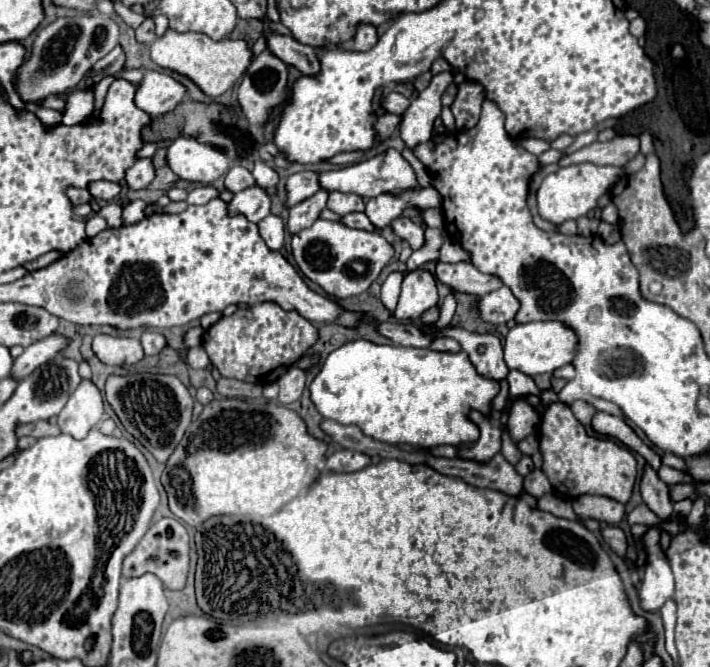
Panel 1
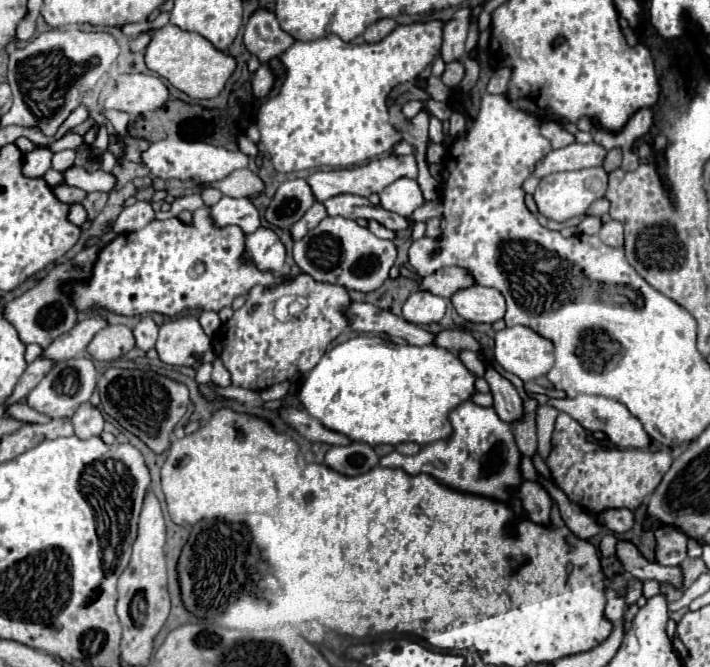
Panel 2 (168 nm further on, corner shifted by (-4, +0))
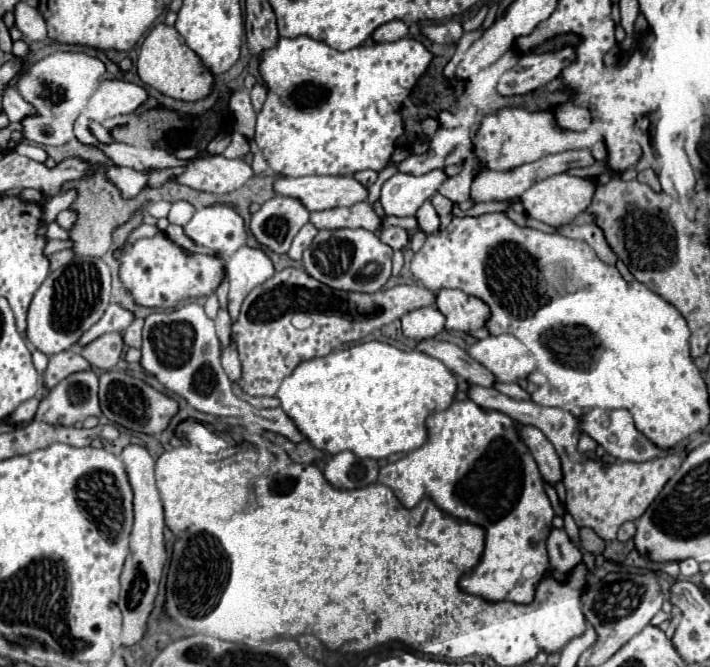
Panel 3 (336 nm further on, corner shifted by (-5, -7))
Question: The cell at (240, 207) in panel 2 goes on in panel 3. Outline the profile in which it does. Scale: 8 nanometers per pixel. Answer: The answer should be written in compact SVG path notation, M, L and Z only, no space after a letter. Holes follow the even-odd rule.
M203 207L197 209L189 223L183 225L183 233L195 243L221 257L231 257L245 245L247 231L243 219L231 207Z

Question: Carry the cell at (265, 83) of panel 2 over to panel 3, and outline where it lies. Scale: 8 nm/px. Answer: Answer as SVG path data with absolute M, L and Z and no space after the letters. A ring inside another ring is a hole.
M255 85L251 89L251 103L253 103L253 109L259 113L259 109L263 107L263 101L265 101L265 95L267 95L267 89L263 85Z

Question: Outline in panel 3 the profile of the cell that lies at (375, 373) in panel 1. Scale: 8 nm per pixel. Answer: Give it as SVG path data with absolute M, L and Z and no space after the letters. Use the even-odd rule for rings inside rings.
M365 341L349 349L331 351L325 357L303 361L283 379L277 399L299 433L319 451L337 455L345 449L361 459L385 459L391 453L407 453L427 441L423 417L431 409L447 409L457 391L457 377L439 361L421 351L401 351L389 343Z

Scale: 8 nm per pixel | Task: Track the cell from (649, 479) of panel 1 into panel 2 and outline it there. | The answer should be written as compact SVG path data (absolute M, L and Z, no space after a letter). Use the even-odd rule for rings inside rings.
M658 524L654 530L654 558L660 566L678 566L686 558L686 534L670 524Z

